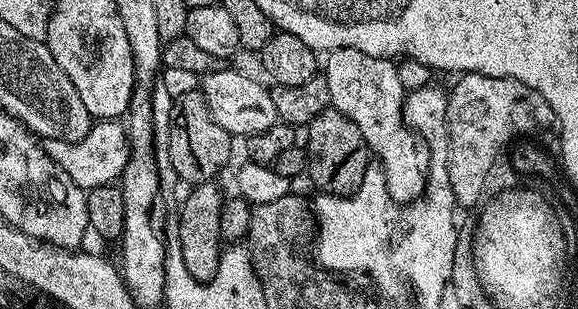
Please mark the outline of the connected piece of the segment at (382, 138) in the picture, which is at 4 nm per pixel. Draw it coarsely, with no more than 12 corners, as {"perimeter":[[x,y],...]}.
{"perimeter":[[325,55],[330,106],[360,128],[392,200],[426,193],[430,148],[389,58]]}

